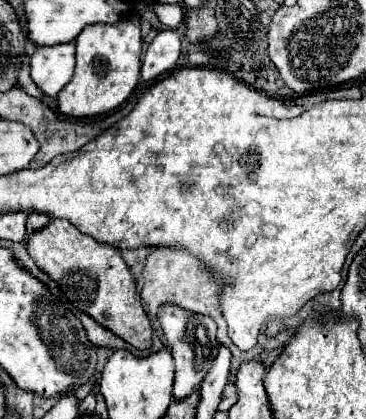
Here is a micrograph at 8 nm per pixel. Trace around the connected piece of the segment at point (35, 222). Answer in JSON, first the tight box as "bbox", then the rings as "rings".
{"bbox":[27,211,51,233],"rings":[[[33,211],[33,213],[27,217],[27,233],[33,233],[33,231],[45,227],[45,223],[49,223],[49,219],[51,219],[51,217],[49,217],[47,213],[37,213],[37,211]]]}

